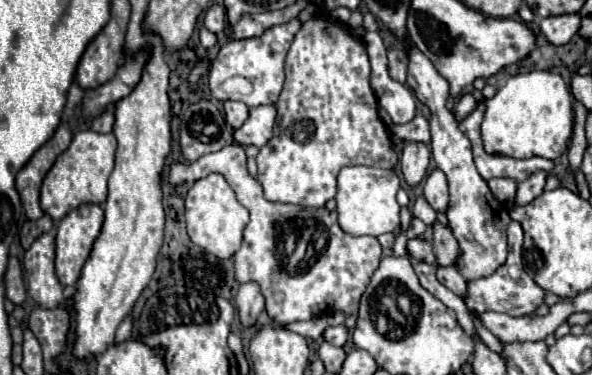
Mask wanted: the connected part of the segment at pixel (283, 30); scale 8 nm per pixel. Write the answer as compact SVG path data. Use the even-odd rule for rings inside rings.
M293 17L291 21L283 23L283 25L275 25L271 29L267 29L261 37L253 37L253 39L243 39L243 41L235 41L231 39L229 43L221 45L221 51L217 53L217 57L211 61L211 71L209 71L209 89L211 95L219 101L225 99L237 99L243 101L247 107L259 107L259 105L273 105L281 93L283 87L283 67L285 67L285 57L287 51L291 47L291 41L295 39L295 33L301 29L301 21L299 17ZM233 75L241 75L245 79L251 81L253 85L253 93L249 95L239 95L239 93L225 93L221 91L221 83Z

